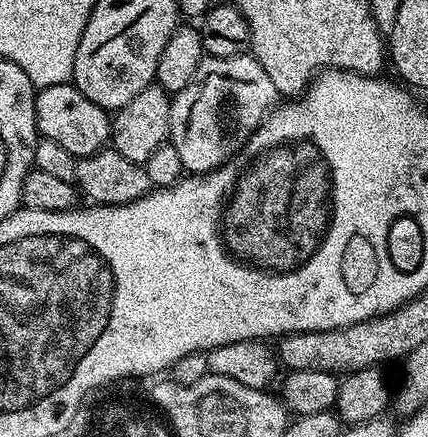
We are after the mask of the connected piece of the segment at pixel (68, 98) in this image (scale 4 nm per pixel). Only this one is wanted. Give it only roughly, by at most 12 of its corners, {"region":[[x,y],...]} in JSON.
{"region":[[74,84],[41,86],[39,134],[74,157],[107,148],[111,114]]}

